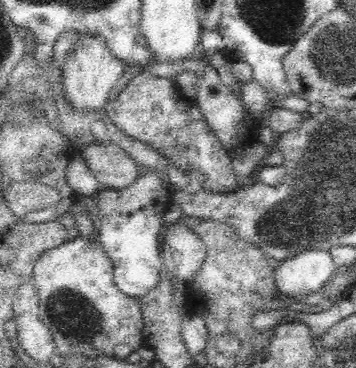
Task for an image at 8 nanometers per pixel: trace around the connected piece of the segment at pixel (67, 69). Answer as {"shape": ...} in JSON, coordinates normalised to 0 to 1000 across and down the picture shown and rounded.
{"shape":[[[222,90],[205,128],[188,139],[183,168],[171,177],[183,264],[211,296],[284,302],[306,274],[306,253],[346,207],[354,185],[312,144],[306,125],[281,95]]]}

